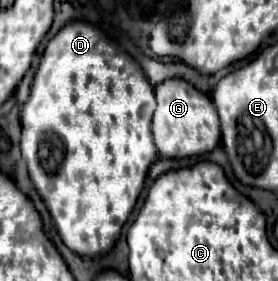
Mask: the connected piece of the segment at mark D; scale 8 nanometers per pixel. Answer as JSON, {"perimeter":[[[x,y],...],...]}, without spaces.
{"perimeter":[[[69,22],[57,32],[55,38],[49,40],[49,44],[41,56],[41,64],[37,68],[33,86],[31,86],[29,100],[25,102],[25,106],[21,110],[21,126],[23,126],[21,152],[23,152],[23,160],[27,162],[27,168],[29,168],[29,178],[31,178],[33,186],[37,188],[39,196],[43,198],[43,202],[45,202],[45,206],[47,206],[47,210],[49,210],[55,226],[57,226],[57,232],[59,232],[63,244],[69,250],[73,250],[75,254],[89,256],[89,258],[105,254],[111,250],[111,246],[119,238],[121,228],[127,222],[127,218],[129,218],[129,214],[131,214],[131,210],[139,198],[139,192],[143,190],[143,182],[145,182],[145,176],[149,172],[149,166],[157,160],[157,148],[155,148],[153,134],[151,134],[151,116],[155,112],[156,105],[153,86],[145,78],[141,66],[129,54],[119,50],[117,44],[109,42],[109,38],[99,28],[95,28],[87,22]]]}

